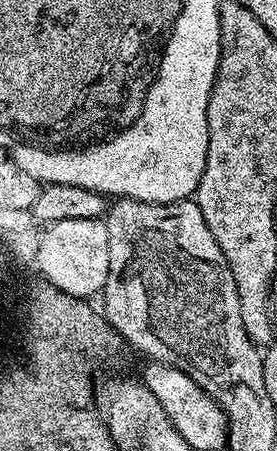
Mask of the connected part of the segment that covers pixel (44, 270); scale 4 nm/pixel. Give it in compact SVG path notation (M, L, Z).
M70 219L53 222L36 247L37 270L53 288L70 297L93 298L103 290L109 271L108 231L105 220Z

